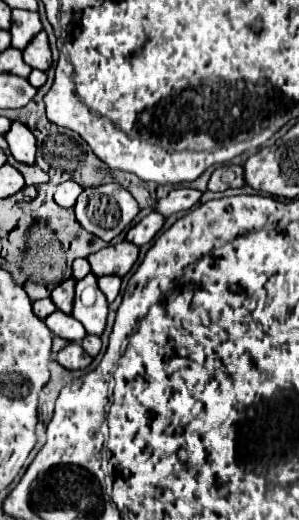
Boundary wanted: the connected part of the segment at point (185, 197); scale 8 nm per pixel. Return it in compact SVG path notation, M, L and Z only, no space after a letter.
M174 188L166 198L162 198L156 204L156 210L168 218L170 214L186 212L186 210L194 208L198 204L200 196L202 196L202 192L194 190L194 188Z

